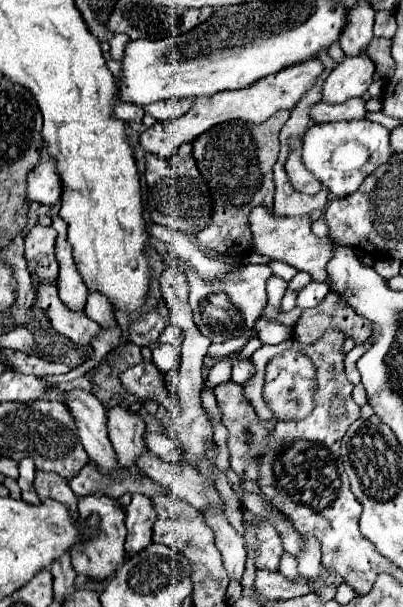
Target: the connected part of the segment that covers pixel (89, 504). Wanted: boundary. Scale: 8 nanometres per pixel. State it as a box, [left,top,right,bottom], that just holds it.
[71,494,127,582]

